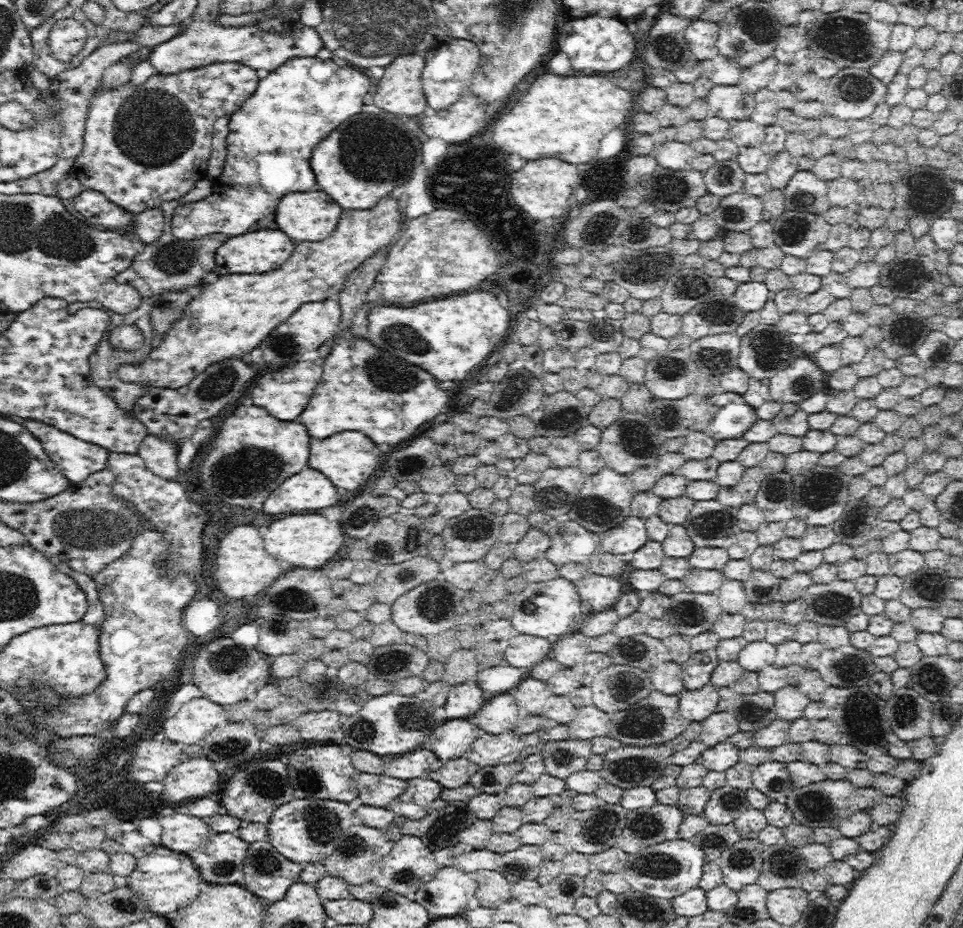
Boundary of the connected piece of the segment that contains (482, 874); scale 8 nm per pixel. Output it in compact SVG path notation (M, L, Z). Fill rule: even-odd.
M479 870L474 874L478 882L478 900L482 906L498 908L502 902L510 900L510 886L506 878L498 871Z

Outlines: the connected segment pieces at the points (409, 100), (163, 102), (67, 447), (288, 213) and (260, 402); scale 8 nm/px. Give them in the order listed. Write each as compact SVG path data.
M418 54L396 58L385 67L383 78L375 82L370 100L374 100L378 108L393 114L427 114L427 100L421 83L424 66L425 58Z
M218 62L213 65L201 67L193 70L186 70L177 74L157 74L150 76L146 83L142 83L140 86L130 84L130 82L124 84L124 86L118 86L118 88L110 88L110 90L103 90L101 86L98 86L94 90L94 96L91 99L90 111L86 118L85 133L83 134L83 147L82 152L76 157L73 169L77 175L78 181L82 184L84 189L92 189L99 193L105 194L106 198L121 206L124 210L128 210L133 214L139 212L154 209L159 205L161 200L174 200L179 199L180 196L184 196L187 192L190 192L196 182L201 178L208 178L207 176L207 164L211 157L212 139L213 139L213 126L216 119L222 116L231 117L234 112L237 112L245 104L246 99L250 98L251 94L254 94L254 90L258 88L260 82L258 74L250 66L245 66L241 62Z
M28 420L24 426L42 443L46 454L71 483L82 482L90 474L106 469L109 451L103 446L80 440L73 434L68 434L66 431L62 432L59 428L54 428L54 426L43 422L36 422L36 420Z
M324 190L286 194L276 210L276 222L292 240L328 238L338 224L343 208Z
M306 360L295 363L294 368L282 368L270 374L264 374L256 386L252 388L252 400L256 406L262 406L270 412L270 416L278 420L294 420L308 404L314 386L322 378L322 366L316 366L314 361Z

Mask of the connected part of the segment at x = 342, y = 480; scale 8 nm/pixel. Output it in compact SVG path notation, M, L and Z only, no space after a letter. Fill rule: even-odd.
M342 432L330 438L310 438L310 468L324 472L336 488L344 488L348 492L358 490L366 480L370 480L370 472L378 468L380 450L376 444L362 432Z

